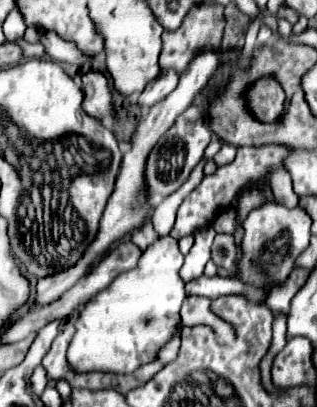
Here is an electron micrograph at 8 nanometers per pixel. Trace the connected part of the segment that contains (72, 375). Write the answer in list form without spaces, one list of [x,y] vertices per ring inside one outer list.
[[[66,323],[60,329],[58,337],[54,339],[52,349],[42,359],[42,367],[46,369],[48,379],[60,379],[60,377],[64,377],[64,379],[68,379],[68,383],[72,387],[76,387],[76,371],[70,367],[70,363],[66,359],[66,349],[68,349],[72,337],[74,337],[74,325]]]

